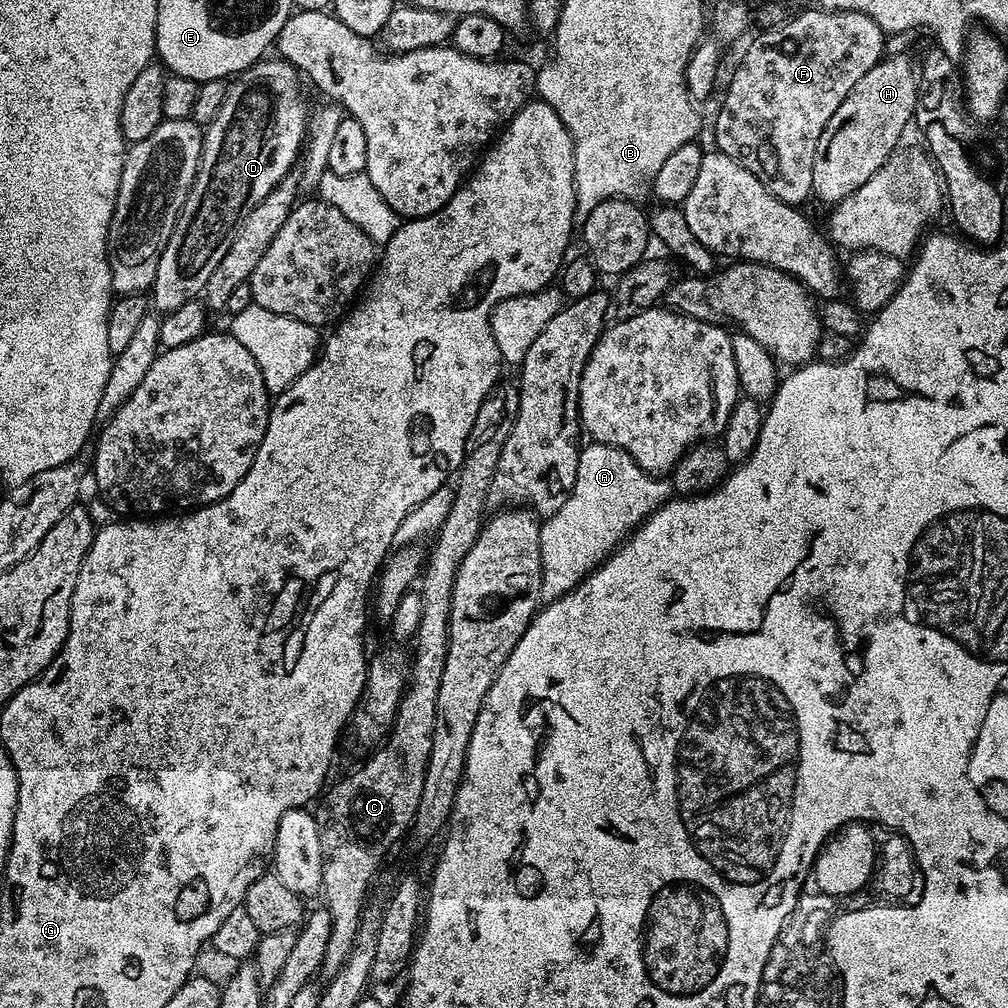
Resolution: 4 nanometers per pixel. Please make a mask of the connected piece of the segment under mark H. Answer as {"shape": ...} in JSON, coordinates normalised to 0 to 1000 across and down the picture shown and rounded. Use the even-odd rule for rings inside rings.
{"shape":[[[900,54],[892,56],[880,56],[871,61],[867,65],[863,65],[863,69],[859,69],[859,73],[855,73],[855,77],[851,77],[851,81],[847,81],[847,86],[843,88],[843,93],[839,93],[839,97],[835,97],[835,105],[831,105],[831,109],[827,109],[823,121],[819,121],[819,129],[815,129],[815,137],[812,137],[812,145],[808,149],[808,165],[806,166],[806,194],[813,197],[820,204],[827,204],[831,200],[835,200],[835,196],[839,196],[843,192],[847,192],[847,188],[851,188],[851,185],[858,183],[869,170],[871,170],[881,158],[885,155],[885,151],[889,147],[894,146],[897,138],[897,130],[900,129],[901,123],[906,122],[909,113],[909,98],[911,97],[911,89],[913,88],[913,72],[911,63],[908,59],[904,60]]]}

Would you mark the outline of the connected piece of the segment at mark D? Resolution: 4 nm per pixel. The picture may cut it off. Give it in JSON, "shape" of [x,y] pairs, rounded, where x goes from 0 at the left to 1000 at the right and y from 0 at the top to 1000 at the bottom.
{"shape":[[[259,58],[239,71],[225,84],[222,100],[214,115],[202,127],[200,153],[188,192],[175,217],[173,228],[157,256],[157,268],[149,287],[149,302],[156,311],[166,312],[195,297],[204,284],[204,276],[212,272],[212,264],[220,260],[224,248],[234,235],[234,229],[244,220],[248,208],[264,196],[269,187],[275,187],[287,174],[290,162],[295,162],[304,138],[302,91],[298,88],[299,72],[291,63],[277,58]]]}

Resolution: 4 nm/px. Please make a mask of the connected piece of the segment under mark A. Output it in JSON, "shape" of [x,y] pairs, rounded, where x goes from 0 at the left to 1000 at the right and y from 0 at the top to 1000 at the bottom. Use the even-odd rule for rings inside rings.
{"shape":[[[580,439],[573,454],[573,474],[569,474],[569,482],[563,487],[562,498],[558,498],[558,506],[536,520],[536,553],[540,563],[537,592],[541,596],[553,595],[566,583],[576,579],[642,516],[646,508],[653,507],[668,492],[666,479],[662,475],[649,473],[637,466],[637,462],[633,462],[633,458],[629,458],[629,454],[621,450],[621,446],[604,440]]]}

